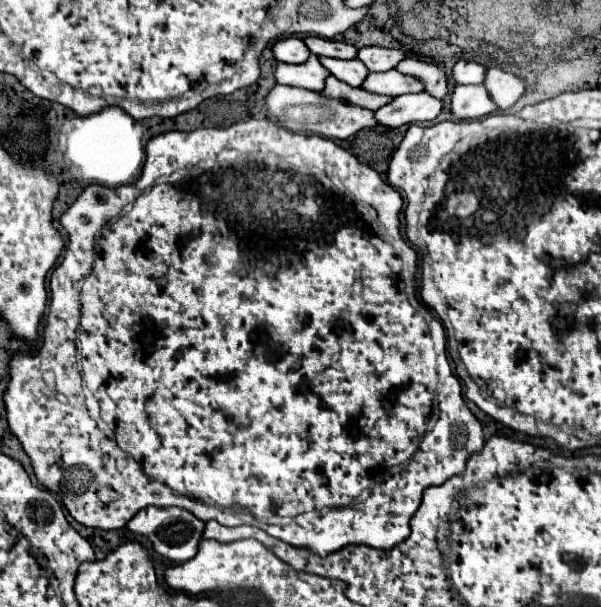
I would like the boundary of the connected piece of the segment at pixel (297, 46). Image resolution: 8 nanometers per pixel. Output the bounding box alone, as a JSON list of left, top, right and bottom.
[272,38,310,64]

